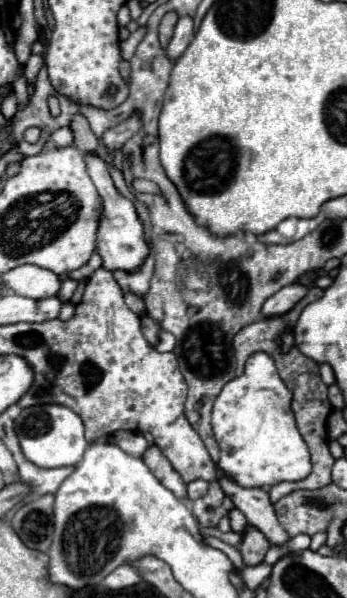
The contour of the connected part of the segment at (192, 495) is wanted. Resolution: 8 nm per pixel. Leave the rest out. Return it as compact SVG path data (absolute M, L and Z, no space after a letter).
M194 480L188 484L188 498L190 500L196 500L198 496L204 496L206 494L206 488L208 488L208 482L206 480Z

